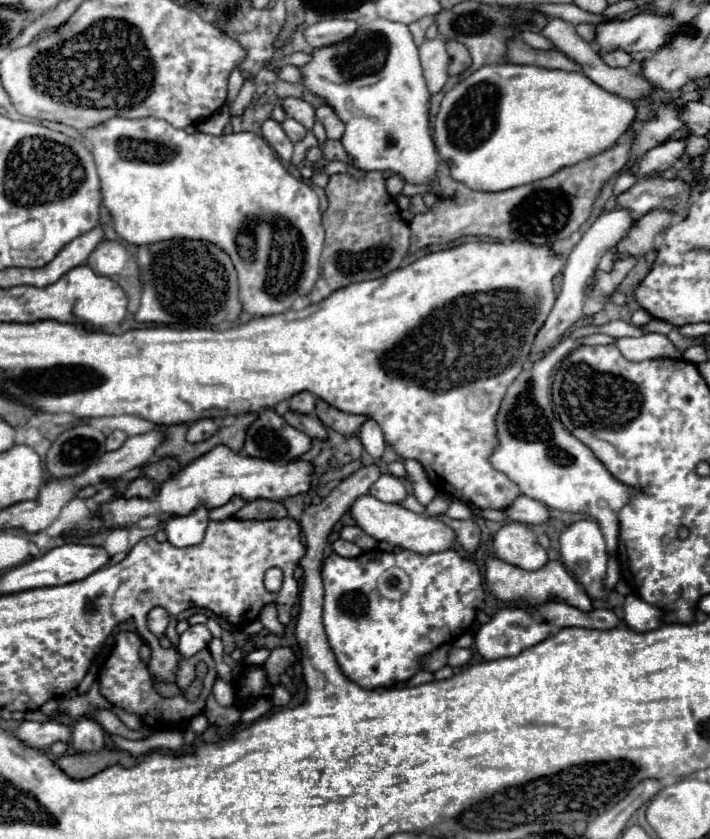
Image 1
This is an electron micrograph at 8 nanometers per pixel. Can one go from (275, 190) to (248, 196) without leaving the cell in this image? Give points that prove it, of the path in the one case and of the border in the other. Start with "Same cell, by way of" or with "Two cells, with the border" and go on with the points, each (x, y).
Same cell, by way of (261, 182)

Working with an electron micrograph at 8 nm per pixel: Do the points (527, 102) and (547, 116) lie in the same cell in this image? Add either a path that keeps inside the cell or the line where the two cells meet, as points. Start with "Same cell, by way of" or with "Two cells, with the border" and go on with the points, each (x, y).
Same cell, by way of (538, 111)

